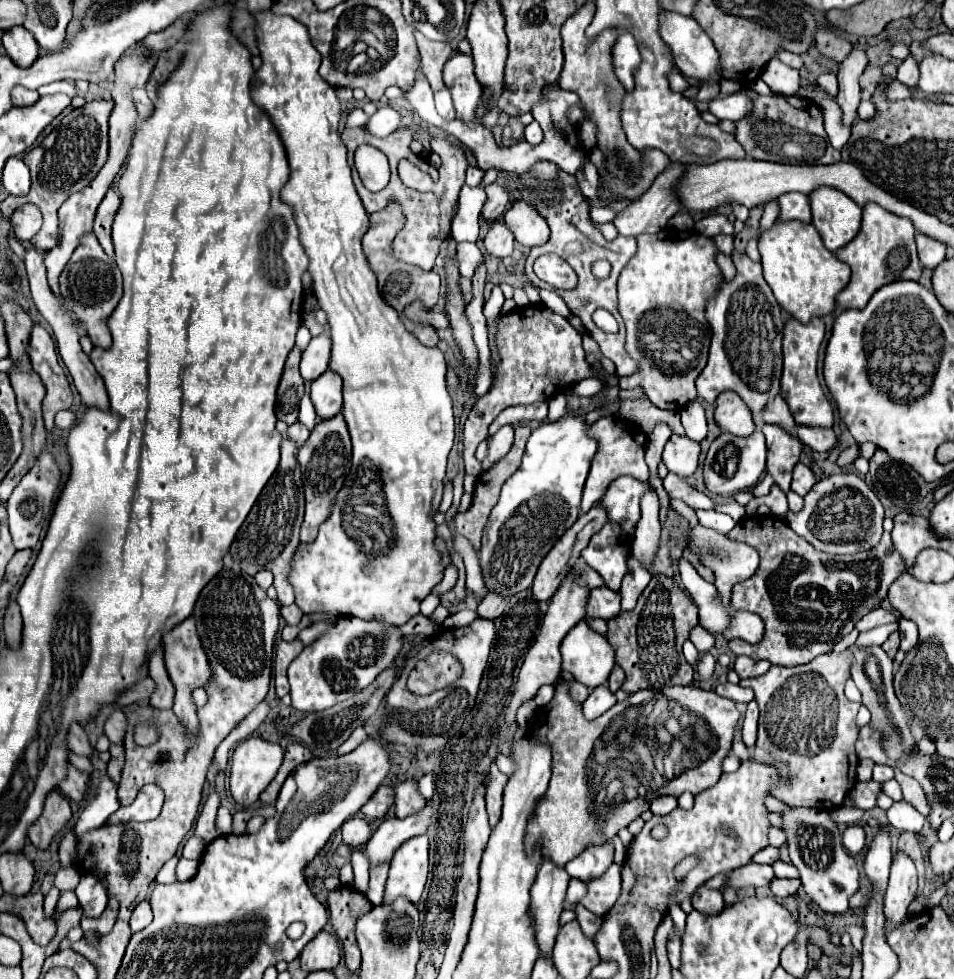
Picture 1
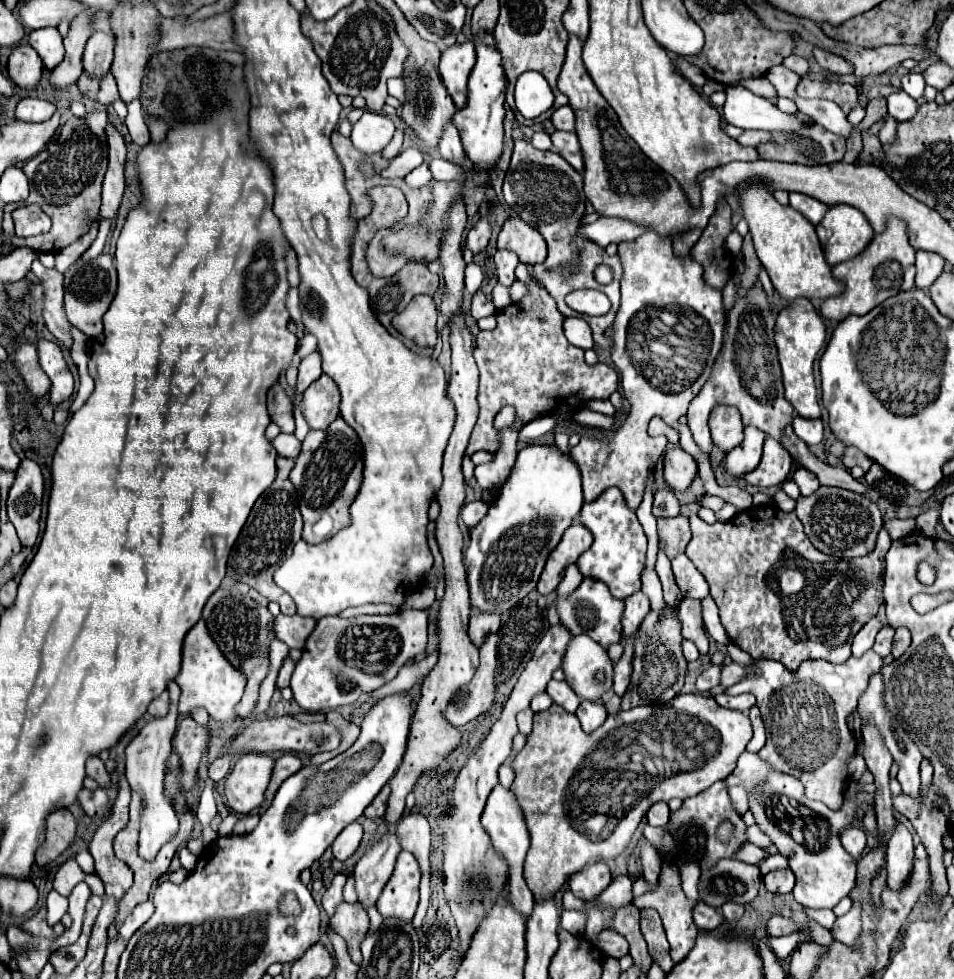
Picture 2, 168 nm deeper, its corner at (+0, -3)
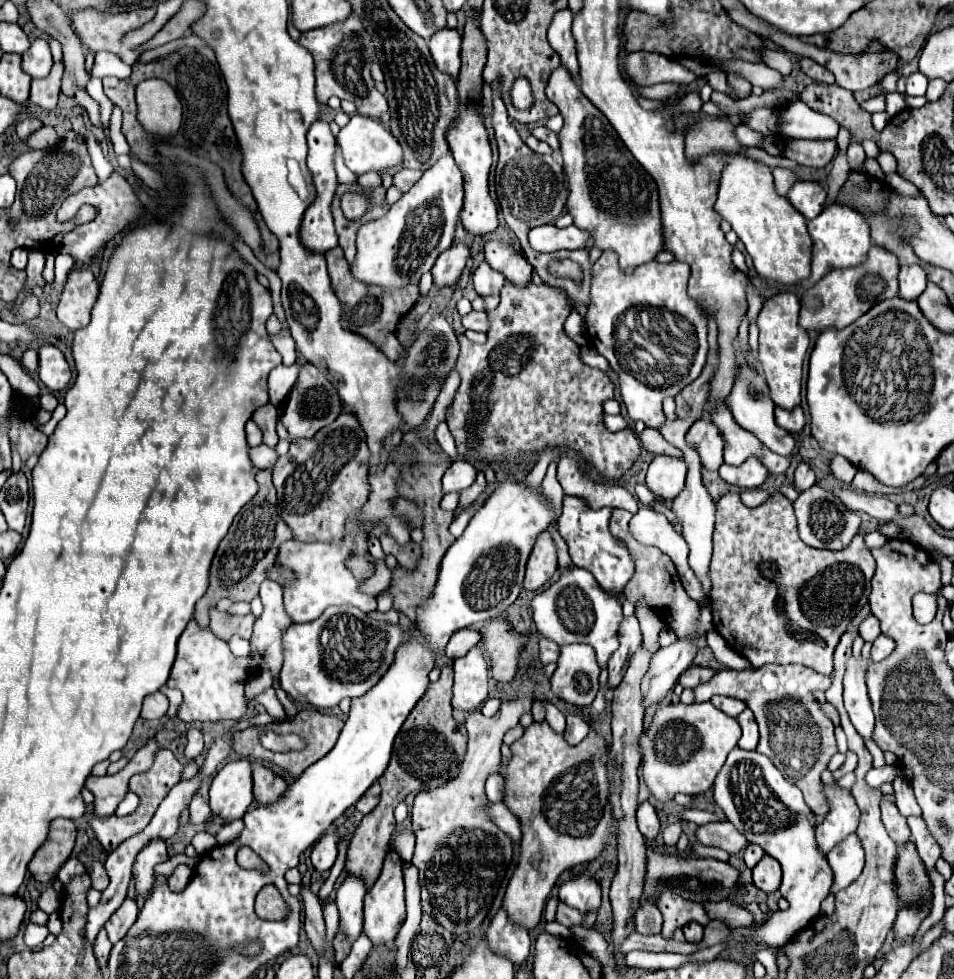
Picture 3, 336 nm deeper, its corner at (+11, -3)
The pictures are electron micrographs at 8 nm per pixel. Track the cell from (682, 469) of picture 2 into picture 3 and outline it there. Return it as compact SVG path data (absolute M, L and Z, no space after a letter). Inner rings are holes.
M655 455L647 469L647 487L659 499L675 499L685 483L687 465L683 459L669 455Z

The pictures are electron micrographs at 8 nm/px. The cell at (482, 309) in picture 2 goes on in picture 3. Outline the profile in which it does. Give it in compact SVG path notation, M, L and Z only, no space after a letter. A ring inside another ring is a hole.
M471 311L471 313L463 315L461 323L465 329L473 329L473 331L487 331L487 327L489 327L487 315L479 313L479 311Z

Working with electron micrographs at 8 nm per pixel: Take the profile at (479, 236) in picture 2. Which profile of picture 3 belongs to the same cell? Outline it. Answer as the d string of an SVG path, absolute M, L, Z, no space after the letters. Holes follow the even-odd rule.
M453 243L449 251L443 251L431 269L435 285L439 287L453 285L459 279L469 257L471 257L471 247L467 243Z

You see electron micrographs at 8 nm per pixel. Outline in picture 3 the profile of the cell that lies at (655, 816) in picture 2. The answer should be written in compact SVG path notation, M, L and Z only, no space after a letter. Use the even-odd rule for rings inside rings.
M649 801L639 805L639 809L637 809L637 825L639 825L639 831L641 831L641 835L645 839L653 841L657 837L657 833L659 833L659 817L657 817L655 807Z

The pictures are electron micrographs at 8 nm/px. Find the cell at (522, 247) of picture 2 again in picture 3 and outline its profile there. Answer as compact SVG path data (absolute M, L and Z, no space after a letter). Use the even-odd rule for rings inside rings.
M491 239L485 243L485 261L501 271L505 279L509 279L515 285L527 285L531 281L531 263L525 259L521 249L507 241Z

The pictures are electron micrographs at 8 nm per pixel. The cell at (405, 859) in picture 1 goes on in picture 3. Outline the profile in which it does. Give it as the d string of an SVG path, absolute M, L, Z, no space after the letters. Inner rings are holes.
M389 851L385 855L381 875L365 895L363 917L365 917L363 931L375 945L381 945L381 941L393 941L401 923L405 921L405 885L403 885L403 873L401 873L401 857L395 851Z

